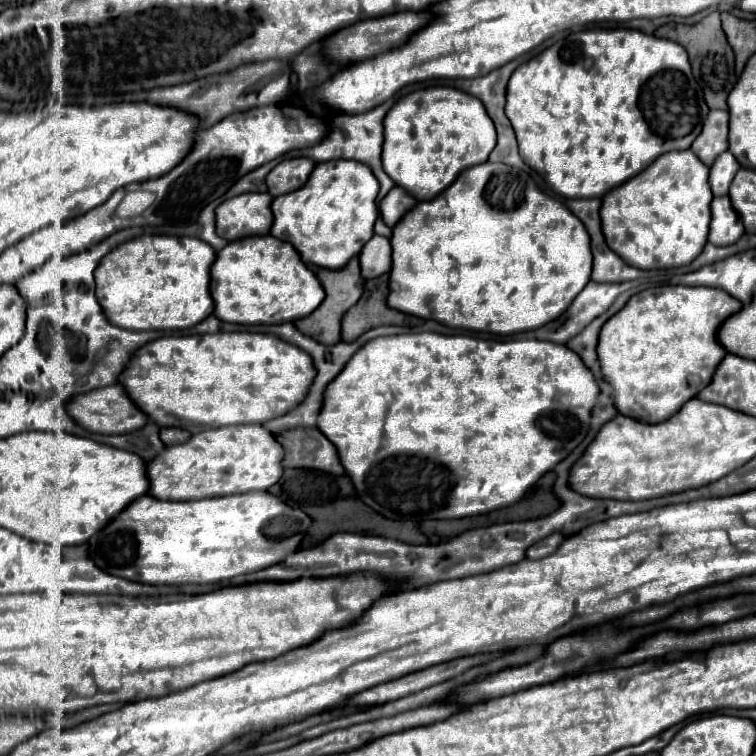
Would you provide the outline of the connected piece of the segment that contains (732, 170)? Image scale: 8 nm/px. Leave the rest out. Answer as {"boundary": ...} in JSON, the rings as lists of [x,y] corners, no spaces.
{"boundary":[[[724,151],[716,161],[714,165],[710,167],[710,187],[712,187],[712,193],[718,197],[718,195],[728,195],[728,189],[730,189],[730,183],[736,175],[736,171],[740,169],[740,163],[736,161],[736,157],[730,153],[730,151]]]}

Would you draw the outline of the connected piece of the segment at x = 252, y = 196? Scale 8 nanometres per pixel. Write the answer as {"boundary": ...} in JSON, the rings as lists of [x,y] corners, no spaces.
{"boundary":[[[244,193],[226,199],[216,209],[216,231],[234,241],[248,235],[266,235],[272,227],[272,197],[268,193]]]}

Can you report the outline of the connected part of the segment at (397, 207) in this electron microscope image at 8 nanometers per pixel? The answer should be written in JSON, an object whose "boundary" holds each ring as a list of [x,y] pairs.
{"boundary":[[[394,185],[394,187],[388,191],[388,195],[380,201],[380,213],[382,213],[384,223],[386,223],[388,227],[394,227],[394,225],[400,221],[400,217],[402,217],[408,209],[412,209],[414,205],[416,205],[416,199],[414,199],[408,191],[404,191],[402,187]]]}

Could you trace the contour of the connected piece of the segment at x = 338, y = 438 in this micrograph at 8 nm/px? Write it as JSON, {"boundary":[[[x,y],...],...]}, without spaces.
{"boundary":[[[410,333],[376,337],[356,351],[322,397],[316,427],[338,449],[360,499],[388,519],[460,519],[514,505],[588,433],[598,385],[566,345]]]}

